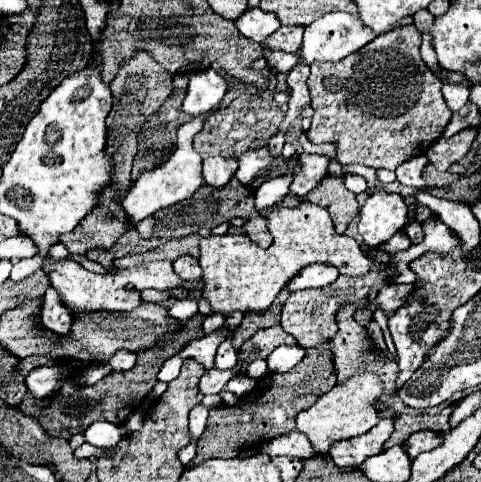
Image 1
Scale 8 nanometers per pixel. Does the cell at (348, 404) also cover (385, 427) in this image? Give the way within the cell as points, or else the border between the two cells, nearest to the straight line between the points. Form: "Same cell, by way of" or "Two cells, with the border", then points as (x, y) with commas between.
Two cells, with the border (328, 454), (330, 447), (336, 441), (343, 441), (363, 435), (372, 427), (375, 427), (381, 419)

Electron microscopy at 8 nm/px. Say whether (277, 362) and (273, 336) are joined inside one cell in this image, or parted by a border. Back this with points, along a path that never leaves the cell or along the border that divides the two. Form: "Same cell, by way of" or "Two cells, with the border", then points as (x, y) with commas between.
Two cells, with the border (266, 359), (276, 347), (281, 347), (282, 345), (294, 346), (297, 344)

